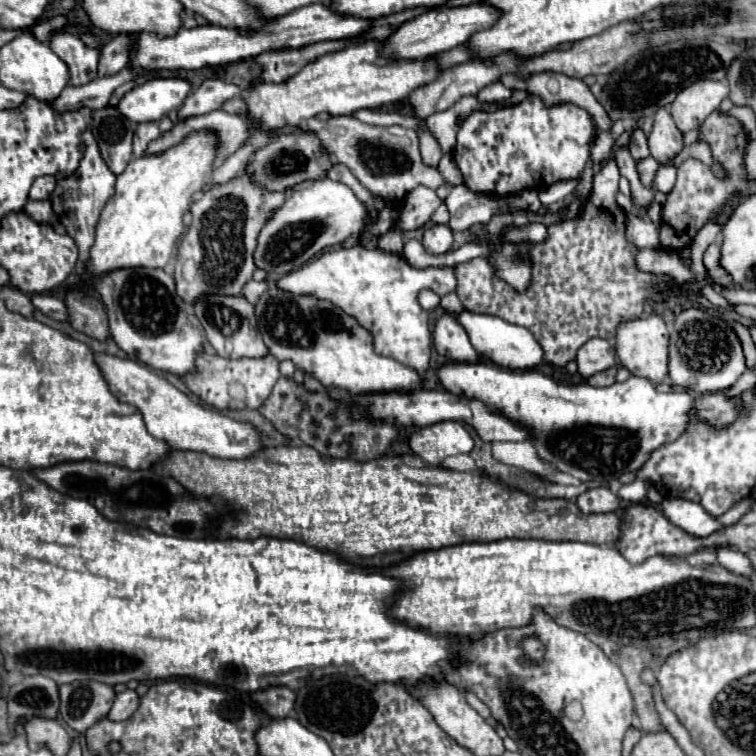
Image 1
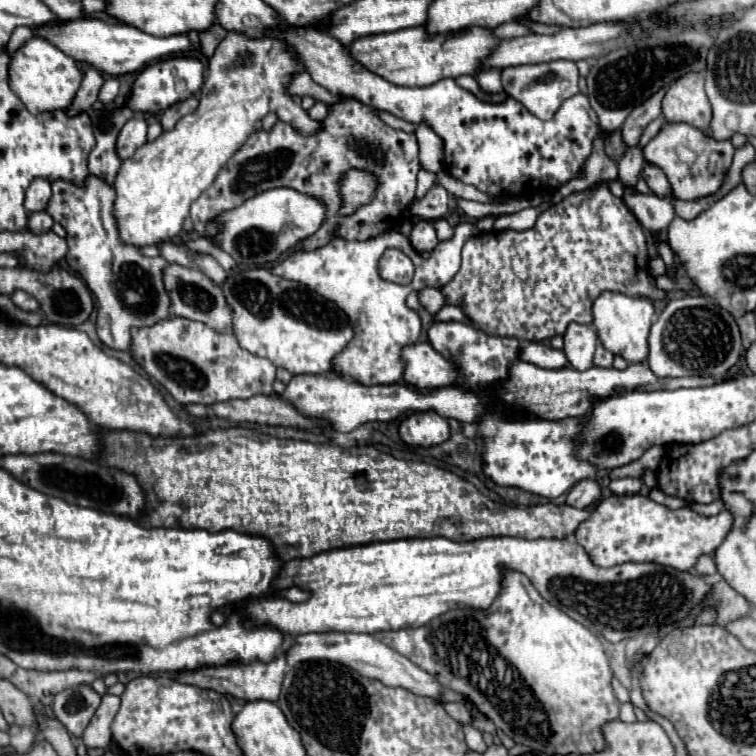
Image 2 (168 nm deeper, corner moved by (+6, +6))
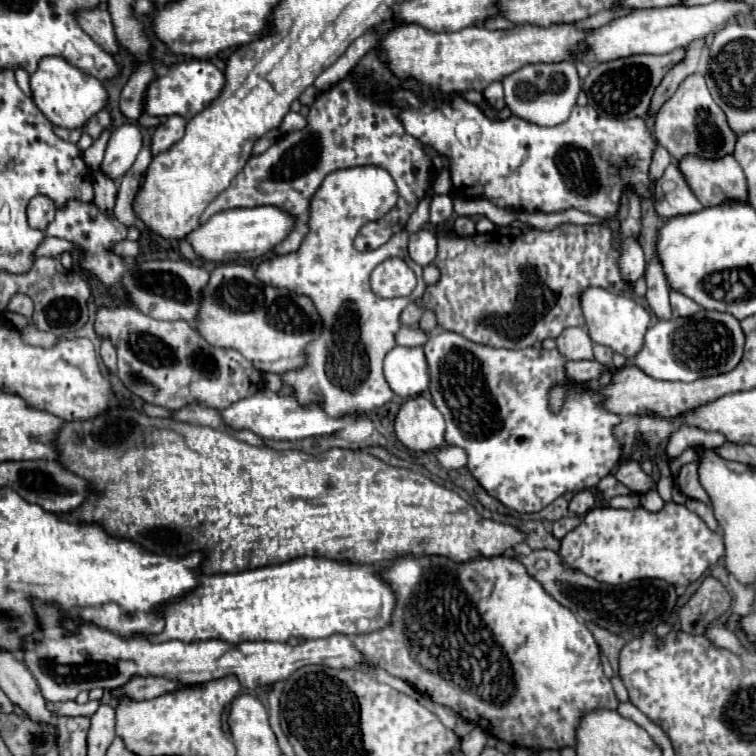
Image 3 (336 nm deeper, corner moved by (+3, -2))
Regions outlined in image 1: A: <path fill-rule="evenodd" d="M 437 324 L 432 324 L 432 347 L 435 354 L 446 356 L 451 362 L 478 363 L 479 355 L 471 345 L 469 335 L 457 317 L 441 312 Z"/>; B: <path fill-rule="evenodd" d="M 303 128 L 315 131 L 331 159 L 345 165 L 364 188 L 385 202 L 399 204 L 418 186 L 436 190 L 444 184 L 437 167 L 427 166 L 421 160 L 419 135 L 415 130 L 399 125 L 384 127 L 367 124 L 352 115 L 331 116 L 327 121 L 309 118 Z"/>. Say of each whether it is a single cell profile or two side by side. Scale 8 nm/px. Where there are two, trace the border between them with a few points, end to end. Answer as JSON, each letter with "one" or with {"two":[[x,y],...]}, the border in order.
{"A":"one","B":"one"}

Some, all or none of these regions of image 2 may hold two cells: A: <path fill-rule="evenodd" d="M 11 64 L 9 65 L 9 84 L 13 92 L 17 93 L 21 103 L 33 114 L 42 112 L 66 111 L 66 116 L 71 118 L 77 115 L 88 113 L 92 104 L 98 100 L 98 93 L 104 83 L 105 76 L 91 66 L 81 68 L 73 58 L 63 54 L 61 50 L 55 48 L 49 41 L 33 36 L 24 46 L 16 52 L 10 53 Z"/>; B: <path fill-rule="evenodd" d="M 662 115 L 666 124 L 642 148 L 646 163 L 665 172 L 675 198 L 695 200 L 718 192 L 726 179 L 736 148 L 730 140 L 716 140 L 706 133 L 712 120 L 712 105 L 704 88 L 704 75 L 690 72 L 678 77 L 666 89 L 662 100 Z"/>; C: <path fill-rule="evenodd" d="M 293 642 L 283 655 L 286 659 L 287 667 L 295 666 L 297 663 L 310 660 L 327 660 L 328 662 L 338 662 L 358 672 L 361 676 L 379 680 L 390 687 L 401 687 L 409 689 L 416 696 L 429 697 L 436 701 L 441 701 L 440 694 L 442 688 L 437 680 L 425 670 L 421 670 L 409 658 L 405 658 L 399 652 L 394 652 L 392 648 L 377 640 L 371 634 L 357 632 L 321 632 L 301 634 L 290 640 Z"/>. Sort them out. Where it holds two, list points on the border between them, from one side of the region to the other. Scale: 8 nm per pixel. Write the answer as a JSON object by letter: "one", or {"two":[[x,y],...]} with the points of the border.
{"A":{"two":[[84,68],[83,78],[80,81],[78,90],[66,111]]},"B":{"two":[[666,123],[686,122],[705,132]]},"C":"one"}

